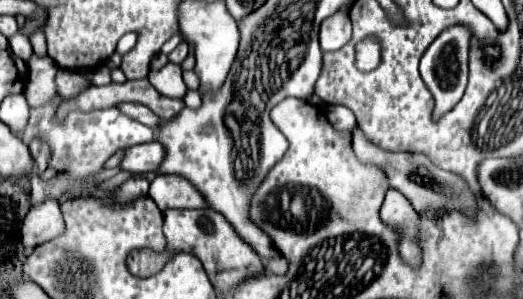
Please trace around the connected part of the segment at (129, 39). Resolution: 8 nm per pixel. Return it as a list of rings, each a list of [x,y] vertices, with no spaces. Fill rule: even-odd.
[[[127,33],[127,35],[123,35],[123,37],[119,39],[115,51],[117,51],[119,55],[125,55],[125,53],[129,53],[129,51],[135,47],[135,43],[137,43],[137,35],[135,35],[135,33]]]

